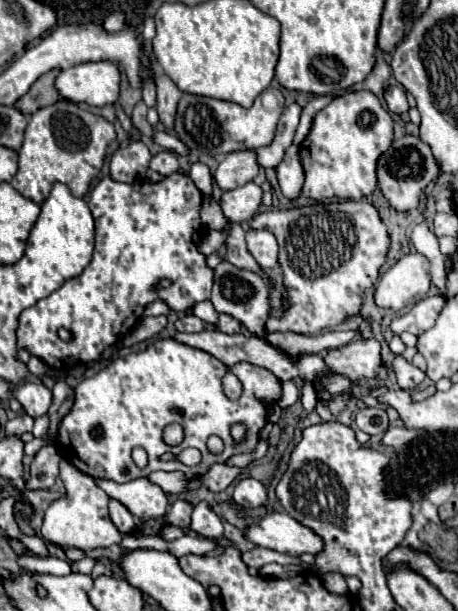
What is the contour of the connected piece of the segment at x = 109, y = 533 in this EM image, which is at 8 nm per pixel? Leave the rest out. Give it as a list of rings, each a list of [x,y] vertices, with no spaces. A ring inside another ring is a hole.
[[[61,461],[59,465],[59,477],[67,489],[65,497],[53,501],[43,517],[43,537],[51,543],[65,547],[77,547],[77,549],[95,549],[95,547],[109,547],[109,545],[119,545],[121,539],[125,537],[111,521],[109,511],[107,511],[107,493],[101,491],[101,487],[95,483],[93,477],[77,471],[67,461]]]

